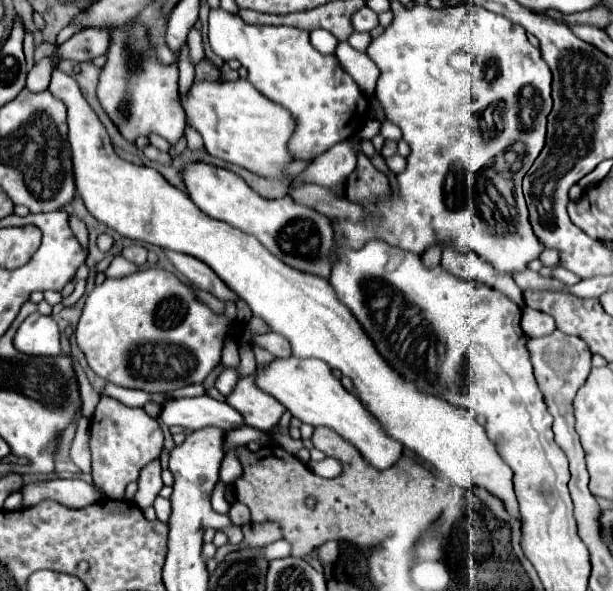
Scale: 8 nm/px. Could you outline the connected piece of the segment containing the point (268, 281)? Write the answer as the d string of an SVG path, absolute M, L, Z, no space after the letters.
M56 67L48 91L68 107L76 191L100 223L106 223L122 237L168 247L208 263L208 267L212 267L212 271L250 305L254 315L262 317L272 331L282 333L290 341L294 357L320 359L332 369L342 371L344 377L350 377L360 403L388 437L402 443L450 483L466 489L468 477L470 485L490 491L504 503L504 509L514 519L522 521L514 495L514 473L502 461L484 427L474 419L474 413L466 407L456 407L436 395L424 393L404 375L394 371L376 351L372 339L368 339L356 317L336 299L328 279L288 267L282 259L276 259L276 255L264 249L256 237L202 213L190 201L188 193L172 187L156 169L120 159L114 153L104 125L80 95L74 77L64 75Z

